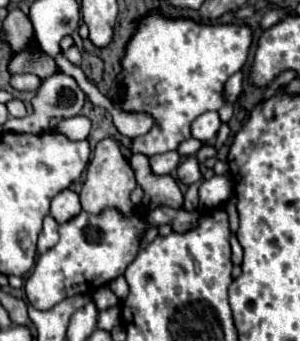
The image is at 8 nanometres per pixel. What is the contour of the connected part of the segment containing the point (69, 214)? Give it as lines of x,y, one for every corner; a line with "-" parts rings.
64,190
64,192
60,192
60,194
52,200
50,214
52,214
52,218
54,218
58,224
64,224
64,222
72,220
72,218
78,216
80,212
82,212
82,206
80,206
78,194
72,192
72,190

